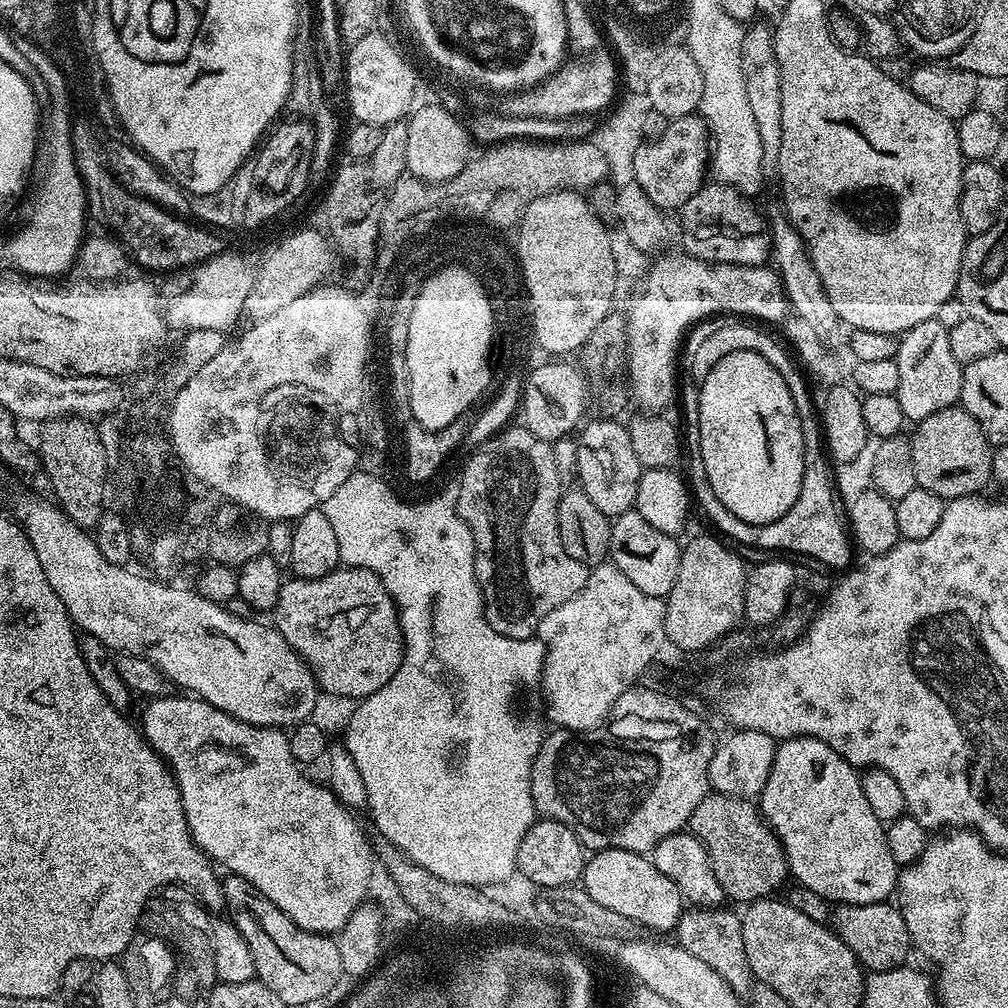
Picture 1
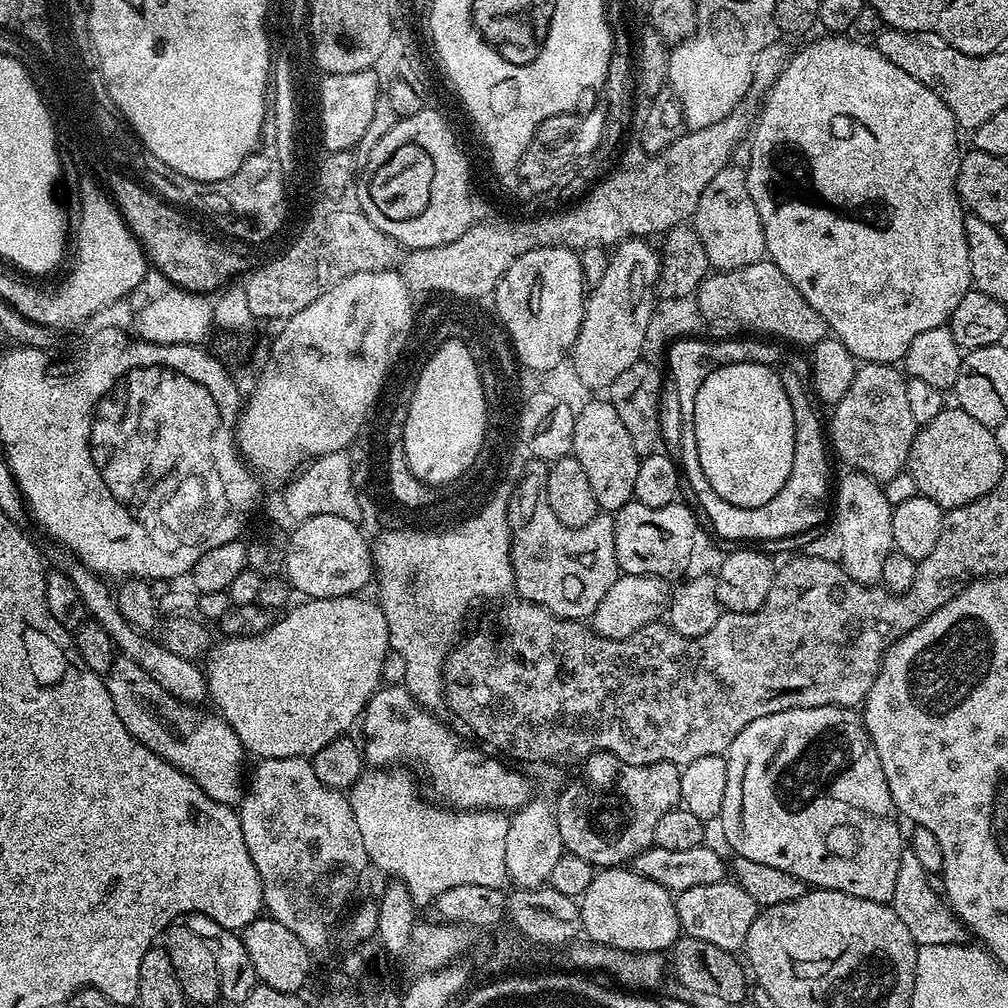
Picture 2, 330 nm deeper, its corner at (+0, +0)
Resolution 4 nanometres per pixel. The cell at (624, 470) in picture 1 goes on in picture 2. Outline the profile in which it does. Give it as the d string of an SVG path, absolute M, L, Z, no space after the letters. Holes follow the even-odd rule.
M592 398L585 409L576 414L572 455L582 462L582 470L586 470L586 478L590 478L594 498L598 498L598 506L605 513L614 514L634 499L634 482L638 479L642 457L634 450L630 433L607 399Z

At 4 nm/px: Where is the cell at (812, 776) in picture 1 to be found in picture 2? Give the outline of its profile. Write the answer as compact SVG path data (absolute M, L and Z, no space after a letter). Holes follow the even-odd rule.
M818 706L791 708L758 718L734 738L726 759L726 798L722 798L718 825L735 855L786 870L813 889L829 888L879 904L891 902L902 851L901 821L890 798L886 774L882 774L878 750L874 750L859 711Z

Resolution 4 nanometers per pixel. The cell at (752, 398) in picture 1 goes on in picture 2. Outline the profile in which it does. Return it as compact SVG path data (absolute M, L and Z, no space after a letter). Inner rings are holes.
M767 364L724 365L709 374L694 400L692 417L694 418L694 434L698 438L698 462L702 462L702 470L706 474L710 486L714 486L714 494L726 498L726 502L734 502L734 506L753 508L770 502L770 498L774 498L774 494L778 494L778 490L782 490L782 486L786 486L786 478L790 478L790 470L794 466L794 415L790 399L786 396L786 390L783 389L781 373L775 371L777 371L775 367Z

